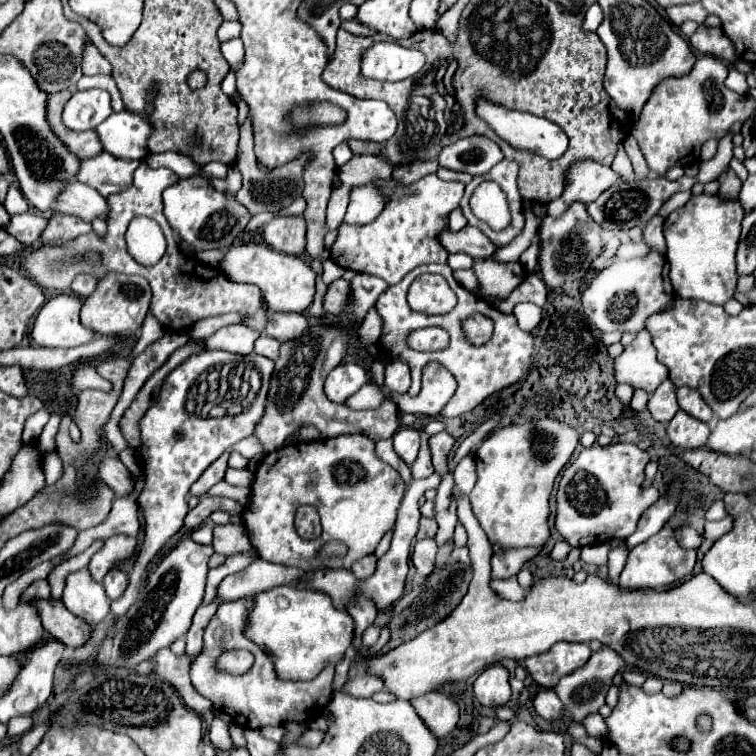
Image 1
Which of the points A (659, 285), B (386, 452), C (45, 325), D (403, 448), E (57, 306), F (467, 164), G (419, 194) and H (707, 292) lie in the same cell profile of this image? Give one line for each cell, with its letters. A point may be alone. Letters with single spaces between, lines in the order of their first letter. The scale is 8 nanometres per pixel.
A
B
C E
D
F
G
H

